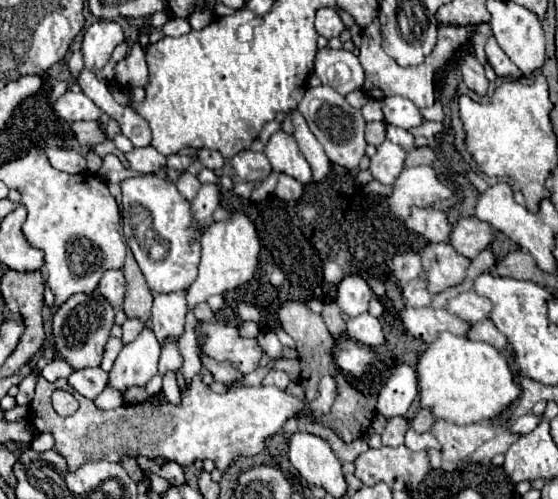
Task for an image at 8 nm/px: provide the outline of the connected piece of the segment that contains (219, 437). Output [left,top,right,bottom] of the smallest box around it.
[29,376,335,472]

